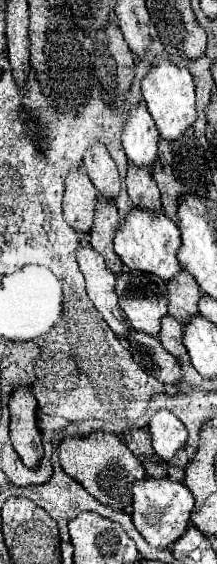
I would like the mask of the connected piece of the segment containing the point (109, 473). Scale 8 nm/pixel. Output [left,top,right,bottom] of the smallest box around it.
[58,431,146,513]

